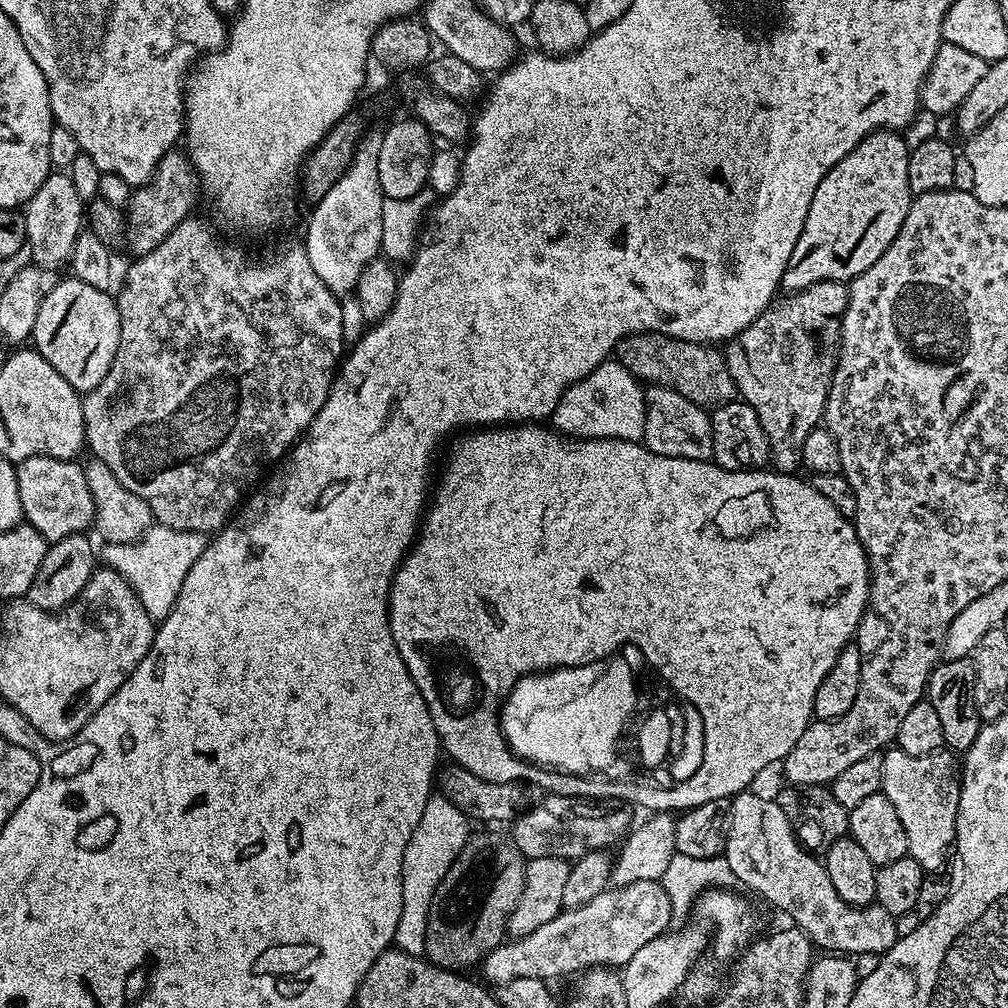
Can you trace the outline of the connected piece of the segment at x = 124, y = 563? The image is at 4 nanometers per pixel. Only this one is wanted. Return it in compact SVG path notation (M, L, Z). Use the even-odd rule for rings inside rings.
M153 523L141 540L132 544L105 543L102 560L136 591L150 619L159 622L170 614L178 598L178 590L182 590L182 582L186 582L186 574L190 574L190 566L198 562L208 542L209 537L205 533L174 530L164 524Z

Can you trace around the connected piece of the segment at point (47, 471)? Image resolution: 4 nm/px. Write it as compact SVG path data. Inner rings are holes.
M35 456L19 461L16 464L16 473L18 474L18 495L22 498L24 519L31 528L38 530L38 534L42 534L45 540L51 542L66 538L70 534L87 533L93 527L96 518L94 498L90 498L90 486L86 486L86 474L76 460Z

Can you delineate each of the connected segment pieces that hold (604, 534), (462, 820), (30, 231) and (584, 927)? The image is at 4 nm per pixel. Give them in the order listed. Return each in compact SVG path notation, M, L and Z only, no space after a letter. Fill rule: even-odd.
M536 422L515 426L489 426L469 431L467 434L461 435L460 438L461 440L453 446L452 453L448 456L448 465L445 466L444 473L441 476L439 473L438 483L431 493L430 503L427 505L422 517L422 523L418 529L418 539L408 555L405 556L404 561L400 563L399 568L397 568L392 579L392 589L388 595L388 629L394 638L394 646L398 646L398 654L402 654L402 662L406 662L406 670L410 670L410 678L414 678L414 682L430 710L430 718L434 718L434 726L440 735L443 751L447 755L449 752L456 759L453 761L459 767L470 770L470 774L478 774L478 778L486 778L490 782L514 782L518 780L533 785L537 789L545 788L543 790L545 793L557 796L579 796L586 800L595 801L627 800L633 806L641 804L642 807L649 808L647 811L652 814L658 812L672 814L677 810L697 808L698 805L706 802L714 802L715 800L727 801L729 797L734 797L739 792L751 789L755 785L752 783L755 782L756 775L759 772L766 771L771 764L779 765L788 757L790 750L794 750L794 742L798 742L798 738L802 738L802 734L814 719L812 715L814 694L818 694L818 686L822 686L826 674L830 674L834 662L838 662L838 654L842 654L842 650L847 644L853 643L858 626L864 617L864 611L869 606L868 595L872 585L872 574L868 571L868 556L864 552L862 542L856 533L855 523L849 517L842 515L838 510L838 506L834 506L834 502L822 498L822 494L818 494L818 490L811 482L807 479L799 480L801 477L796 474L777 472L775 470L728 472L726 469L717 466L715 462L707 460L670 458L666 454L654 454L644 447L643 443L635 440L578 440L565 438L551 427L541 426ZM620 640L636 640L636 644L640 644L640 648L644 648L644 654L652 656L652 660L656 663L656 668L660 668L660 672L664 672L664 676L669 676L672 684L676 684L676 688L680 688L680 692L684 692L684 696L689 696L695 704L700 704L700 712L704 712L704 724L708 724L708 756L704 756L704 768L700 768L700 776L693 784L677 783L678 791L676 792L628 792L627 786L610 786L610 784L603 784L602 781L590 781L586 778L558 778L556 776L548 776L548 772L540 772L536 768L524 768L522 762L512 760L512 756L508 756L506 745L500 744L500 736L496 724L492 724L492 716L490 713L484 712L484 708L480 708L480 712L468 712L468 716L452 716L452 700L448 700L448 704L444 704L444 696L448 696L448 676L452 676L452 672L456 672L456 668L468 668L468 672L476 672L476 676L480 676L480 680L484 680L485 686L496 686L497 684L504 684L508 676L515 678L516 672L525 672L525 670L532 668L544 668L544 664L580 664L580 660L592 660L592 656L600 656L604 652L608 652L608 648L612 648L612 644L620 644Z
M433 794L426 802L426 810L422 810L422 818L418 818L418 826L414 826L414 834L410 834L410 842L406 842L406 854L402 854L402 918L398 918L394 941L395 947L406 954L424 956L426 922L430 918L434 894L450 866L454 866L458 854L468 845L468 827L468 817L450 802L450 798Z
M60 170L50 172L38 193L28 200L22 214L26 243L31 246L32 261L37 267L56 270L69 261L75 241L84 228L85 212L84 201L79 198L69 173Z
M657 881L634 882L621 888L609 886L586 906L564 908L550 922L538 926L534 934L499 944L482 961L483 979L492 986L508 984L514 978L553 982L559 976L575 977L590 968L623 966L646 942L654 942L654 938L669 931L668 923L673 920L670 898L666 898L666 890Z

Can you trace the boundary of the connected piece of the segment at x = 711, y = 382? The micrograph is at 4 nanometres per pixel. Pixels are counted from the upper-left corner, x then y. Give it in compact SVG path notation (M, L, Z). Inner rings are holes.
M639 332L617 342L614 356L645 385L674 390L682 398L690 398L699 408L712 410L737 399L736 383L730 378L728 363L719 347L686 342L657 332Z

